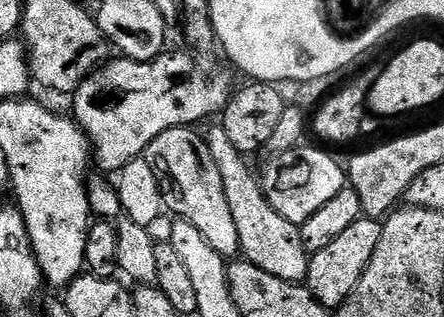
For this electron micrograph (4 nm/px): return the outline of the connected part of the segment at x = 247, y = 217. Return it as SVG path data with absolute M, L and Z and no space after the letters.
M214 125L214 130L204 135L204 140L215 165L219 167L219 176L223 176L227 204L231 204L235 228L239 228L244 261L255 264L255 268L263 268L263 272L268 272L270 276L279 276L279 280L304 283L311 255L303 244L300 225L279 216L279 212L271 208L258 175L256 178L252 168L245 163L248 162L246 155L241 154L235 144L231 144L230 137L221 125Z

